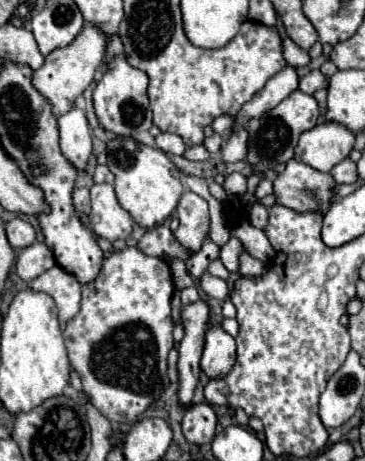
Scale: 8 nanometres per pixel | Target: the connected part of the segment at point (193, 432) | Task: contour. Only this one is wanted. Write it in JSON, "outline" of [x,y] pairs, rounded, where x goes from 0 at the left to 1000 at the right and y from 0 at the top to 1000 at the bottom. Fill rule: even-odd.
{"outline":[[[564,870],[532,874],[504,896],[499,935],[521,961],[553,965],[553,961],[575,961],[586,952],[592,918],[597,918],[597,905],[575,874],[564,874]]]}

